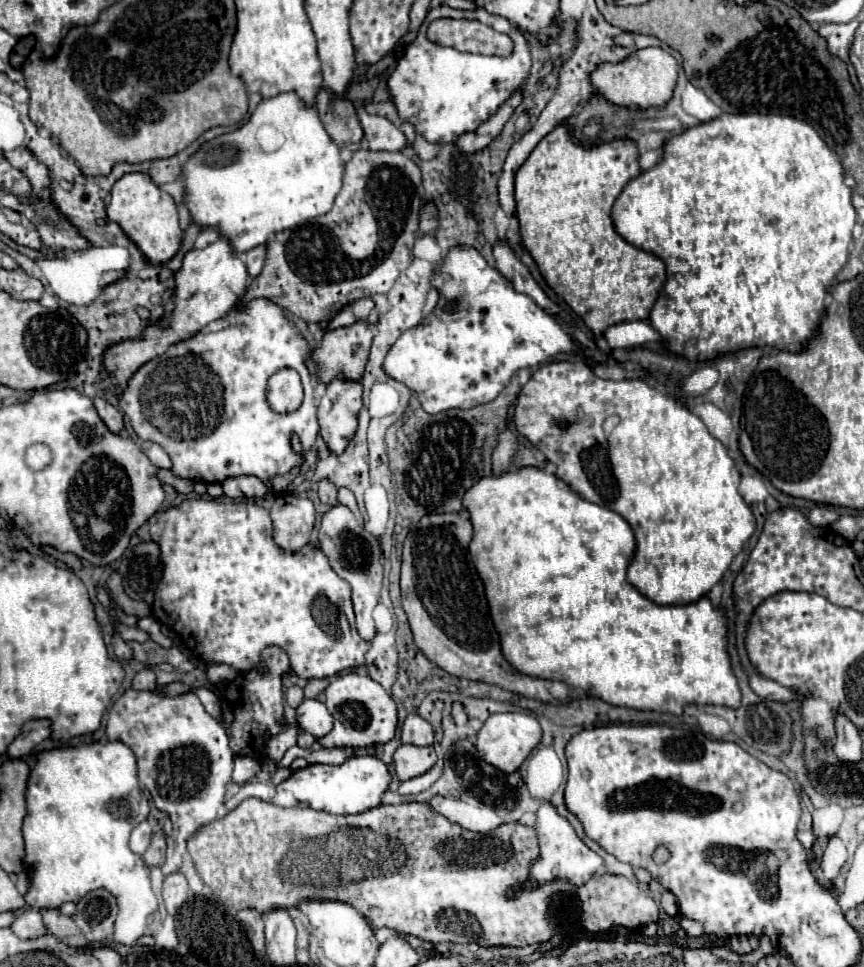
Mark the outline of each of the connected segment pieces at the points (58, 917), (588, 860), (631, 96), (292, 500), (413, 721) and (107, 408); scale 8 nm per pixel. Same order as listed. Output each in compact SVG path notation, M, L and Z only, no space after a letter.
M42 910L42 916L44 916L44 926L56 938L70 940L80 934L76 922L70 916L64 916L60 910Z
M542 802L542 806L538 808L534 830L536 830L536 834L538 834L540 854L538 854L538 858L532 862L528 878L522 880L522 882L516 882L516 884L506 892L508 898L520 894L522 890L534 890L534 888L544 886L544 884L550 884L550 882L554 882L554 880L562 880L562 882L570 882L570 884L574 884L574 886L582 886L582 884L586 884L586 882L594 876L594 872L598 872L598 870L604 866L604 860L602 860L594 850L590 850L590 848L578 838L578 834L574 832L572 824L570 824L564 816L560 816L550 802Z
M640 48L626 56L622 62L610 64L602 62L592 74L590 84L594 90L610 104L626 106L632 110L662 108L672 98L674 86L678 80L678 62L674 56L662 48Z
M280 494L276 496L270 516L274 520L274 542L284 552L298 552L308 544L314 528L314 504L308 498Z
M410 714L402 726L402 742L414 746L432 746L434 732L424 718L420 718L418 714Z
M96 398L96 400L94 400L94 408L96 408L98 416L102 418L102 422L106 424L106 428L108 428L110 432L114 432L114 434L122 432L122 428L124 428L122 414L120 414L112 404L104 402L102 398Z

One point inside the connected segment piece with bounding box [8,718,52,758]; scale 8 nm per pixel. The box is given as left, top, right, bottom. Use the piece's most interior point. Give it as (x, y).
(33, 732)

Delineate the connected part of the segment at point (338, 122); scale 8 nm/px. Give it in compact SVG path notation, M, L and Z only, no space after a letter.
M322 88L316 98L316 110L324 124L324 130L336 142L336 146L346 148L350 144L360 144L364 132L352 102L346 102L344 98L336 100L328 90Z

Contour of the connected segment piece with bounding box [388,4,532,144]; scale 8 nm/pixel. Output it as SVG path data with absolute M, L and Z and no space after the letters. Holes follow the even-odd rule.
M450 6L430 8L414 42L406 48L404 56L398 60L394 72L388 78L388 94L398 110L402 122L410 122L416 132L420 132L428 142L450 144L464 132L474 132L482 122L486 122L502 102L506 102L530 76L532 56L530 44L522 32L512 26L506 18L492 16L484 8L476 10L454 10ZM438 18L468 18L492 26L494 30L508 34L514 40L514 52L508 58L478 56L470 52L454 52L452 48L442 48L426 38L426 28Z

